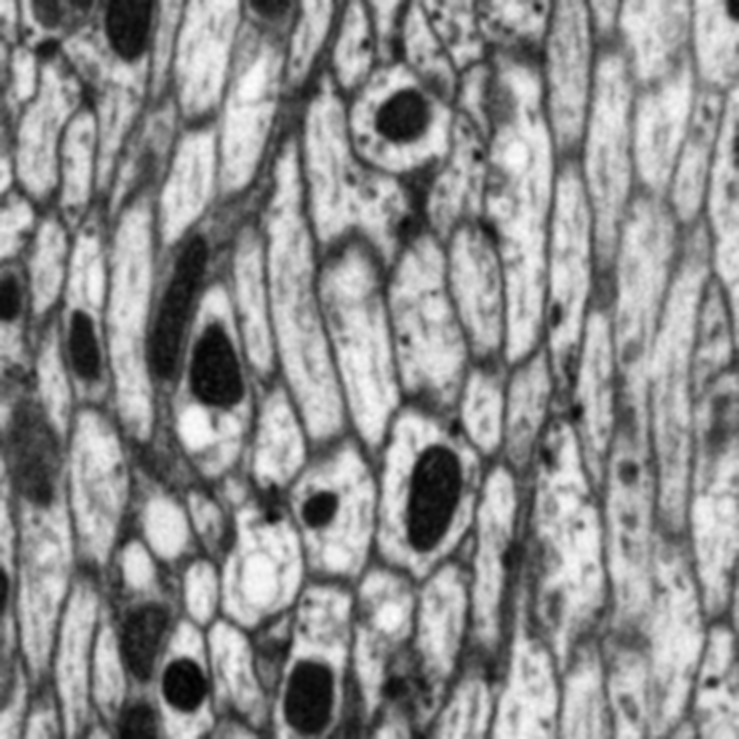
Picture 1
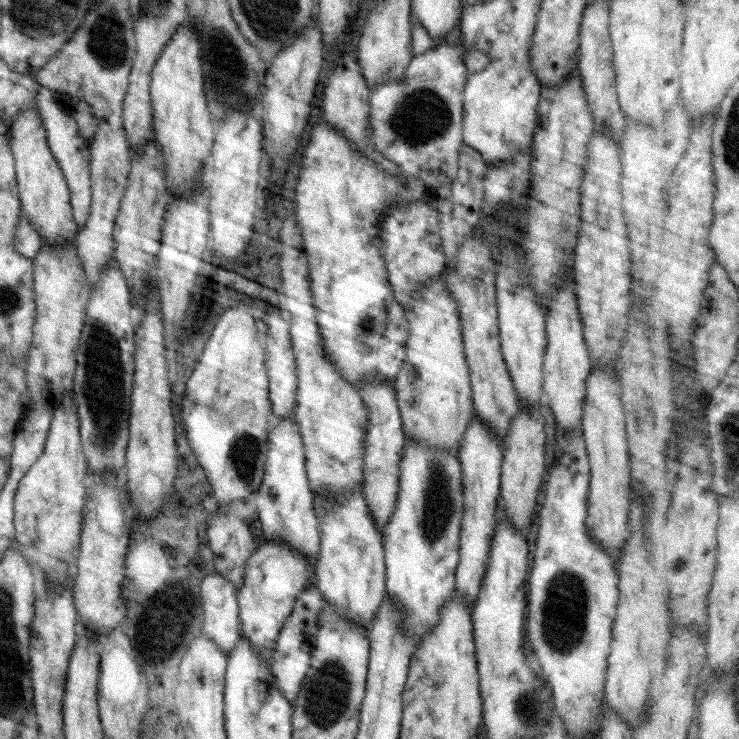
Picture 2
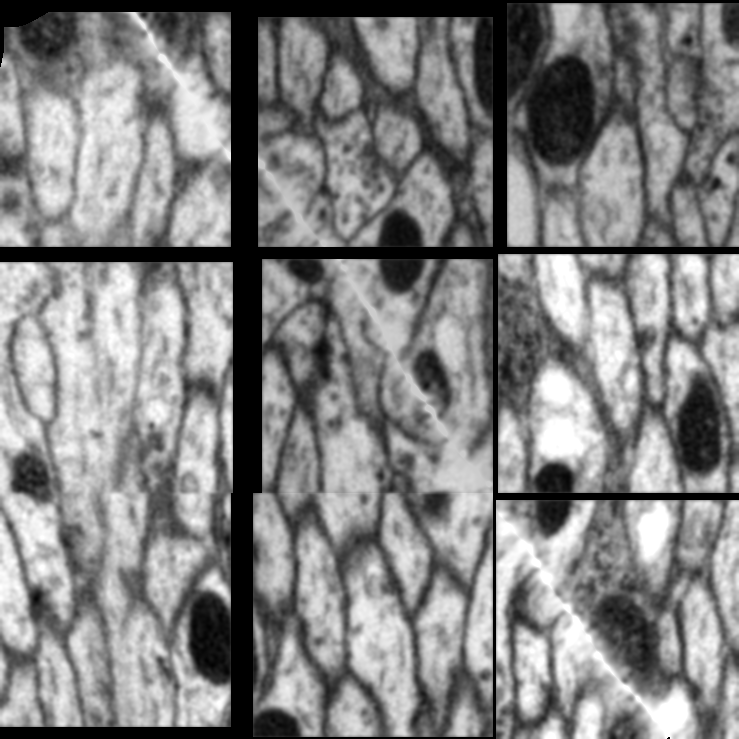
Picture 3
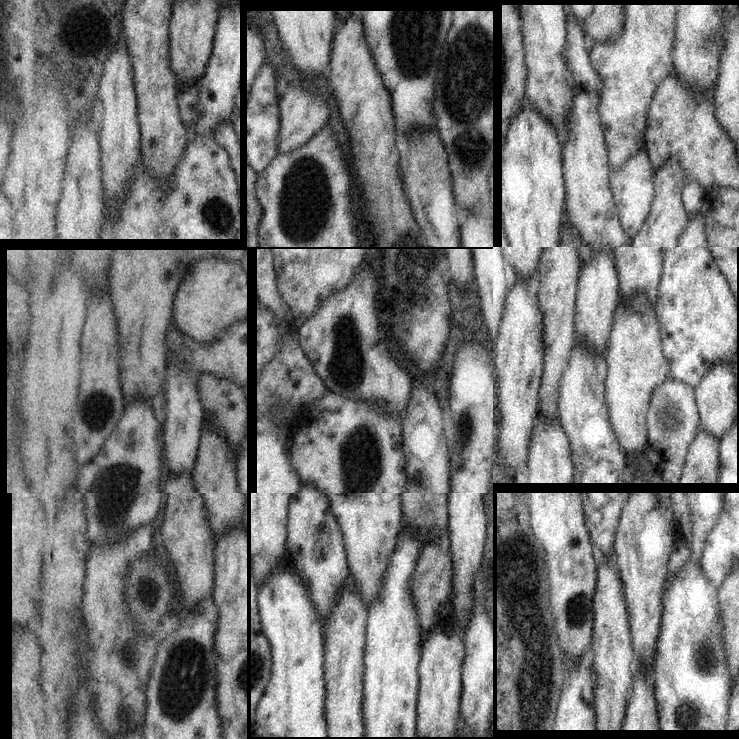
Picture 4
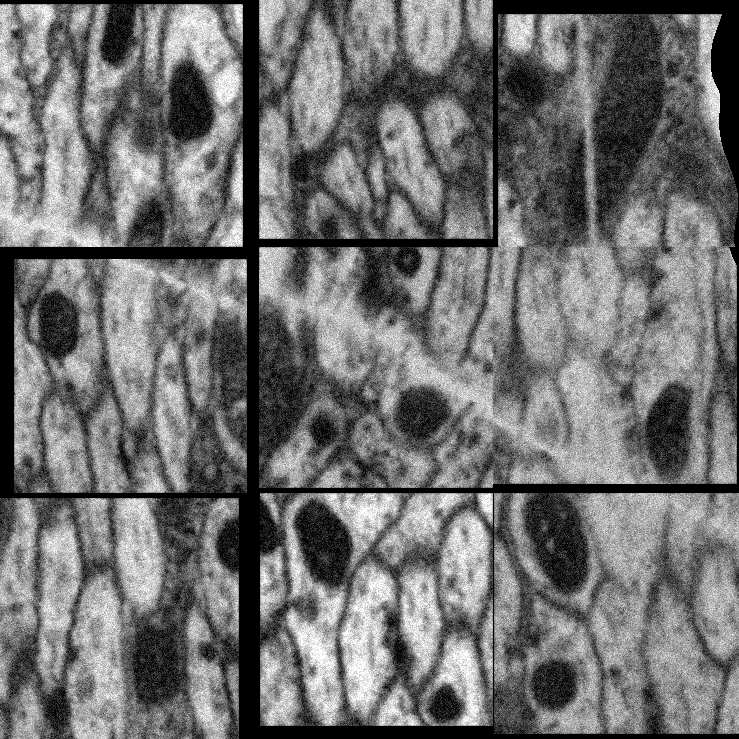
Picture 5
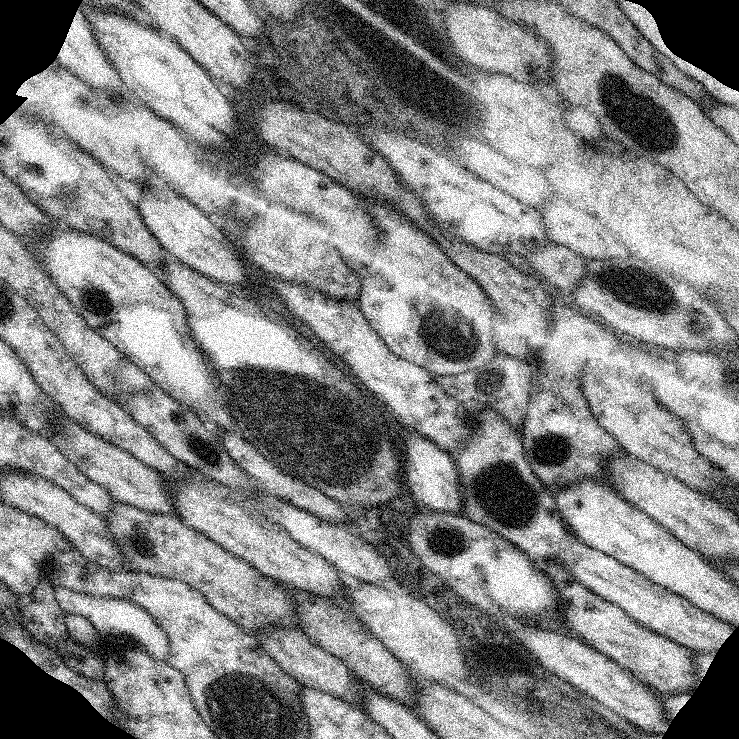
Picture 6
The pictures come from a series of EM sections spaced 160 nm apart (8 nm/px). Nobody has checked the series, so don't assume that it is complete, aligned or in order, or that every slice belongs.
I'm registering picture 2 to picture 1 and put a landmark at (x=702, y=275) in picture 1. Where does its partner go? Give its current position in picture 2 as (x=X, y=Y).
(x=707, y=261)

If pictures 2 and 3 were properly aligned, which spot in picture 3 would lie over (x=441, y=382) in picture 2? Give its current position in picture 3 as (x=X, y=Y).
(x=349, y=412)

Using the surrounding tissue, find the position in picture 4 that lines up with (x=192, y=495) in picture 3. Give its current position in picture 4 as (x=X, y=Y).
(x=129, y=465)

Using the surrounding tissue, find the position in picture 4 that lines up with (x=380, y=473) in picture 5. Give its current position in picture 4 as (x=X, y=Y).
(x=299, y=429)

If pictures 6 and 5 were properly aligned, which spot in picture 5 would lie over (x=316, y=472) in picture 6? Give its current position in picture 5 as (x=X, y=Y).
(x=223, y=423)

